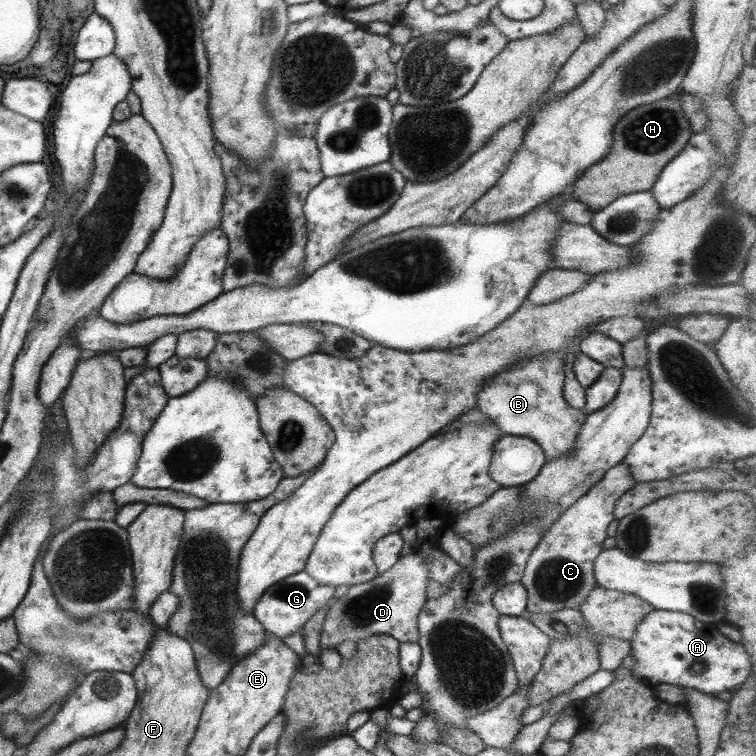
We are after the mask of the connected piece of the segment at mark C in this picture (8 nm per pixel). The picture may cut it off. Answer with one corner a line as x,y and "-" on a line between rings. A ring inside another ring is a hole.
617,463
552,522
551,528
542,534
537,547
529,555
520,580
526,591
524,615
527,612
577,609
589,592
596,588
593,562
602,552
607,524
613,522
613,509
617,500
635,483
626,464

